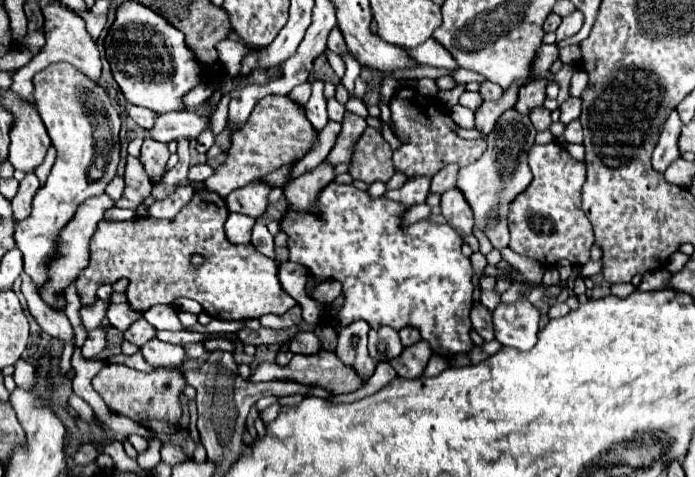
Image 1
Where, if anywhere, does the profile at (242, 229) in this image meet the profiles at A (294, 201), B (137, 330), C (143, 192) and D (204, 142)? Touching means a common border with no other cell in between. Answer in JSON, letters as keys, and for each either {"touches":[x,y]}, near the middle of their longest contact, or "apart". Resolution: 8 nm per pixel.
{"A":"apart","B":"apart","C":"apart","D":"apart"}

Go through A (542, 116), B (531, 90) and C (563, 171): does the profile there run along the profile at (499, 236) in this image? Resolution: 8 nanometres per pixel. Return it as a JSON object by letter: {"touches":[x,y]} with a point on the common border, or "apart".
{"A":{"touches":[531,123]},"B":{"touches":[519,112]},"C":{"touches":[519,194]}}

